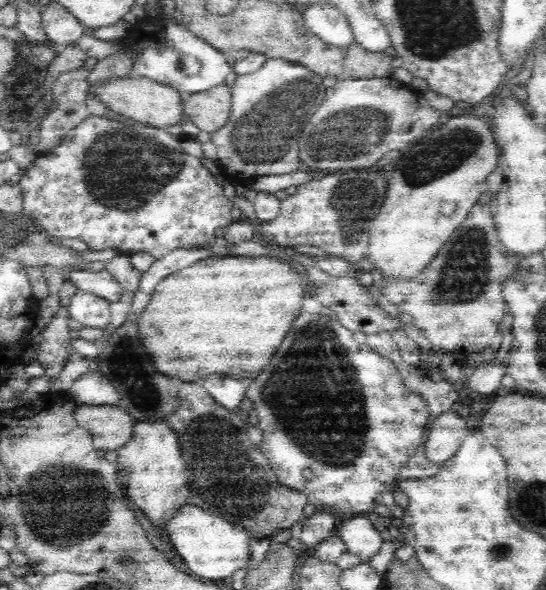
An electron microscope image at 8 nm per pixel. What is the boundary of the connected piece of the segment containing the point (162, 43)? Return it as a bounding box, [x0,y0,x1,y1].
[120,16,233,100]

